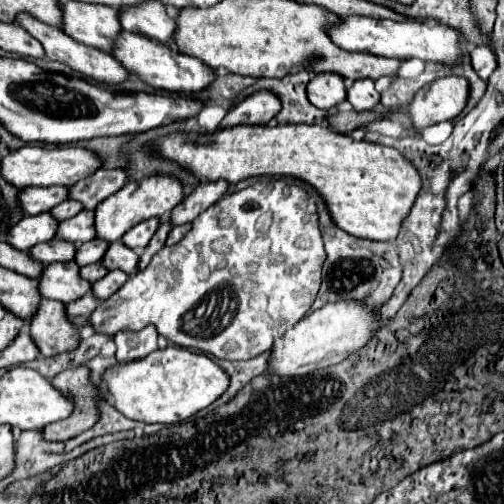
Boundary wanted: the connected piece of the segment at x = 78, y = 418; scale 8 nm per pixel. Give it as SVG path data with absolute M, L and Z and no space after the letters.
M73 367L63 371L61 375L57 375L55 379L51 379L51 383L63 393L69 395L77 407L73 411L73 415L65 421L57 421L51 423L49 427L45 427L43 435L49 441L67 441L73 439L77 435L81 435L83 431L91 429L101 413L99 413L99 405L97 399L101 397L101 391L91 385L91 371L87 367Z

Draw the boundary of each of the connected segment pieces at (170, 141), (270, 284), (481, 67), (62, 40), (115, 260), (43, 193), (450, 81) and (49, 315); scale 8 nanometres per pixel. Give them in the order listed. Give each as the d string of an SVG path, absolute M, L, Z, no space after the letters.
M237 125L233 129L221 129L213 135L195 135L195 133L171 133L161 137L157 143L157 155L169 157L183 167L191 169L203 181L225 179L237 183L239 179L255 175L291 175L311 183L327 201L327 207L333 215L333 221L353 237L373 239L373 241L393 241L399 235L401 223L407 219L417 193L421 191L421 175L417 167L405 159L397 149L385 147L369 141L355 141L349 135L333 133L329 127L321 125Z
M271 179L271 181L257 181L251 187L245 187L241 191L235 191L221 201L213 203L207 211L201 211L201 215L193 221L191 231L173 247L163 247L157 255L153 255L151 263L139 271L137 275L131 275L129 281L117 291L117 295L105 299L91 315L91 327L83 327L81 333L85 331L95 331L95 333L105 333L105 335L115 335L123 329L139 331L147 325L153 325L159 335L169 339L171 343L187 349L197 349L201 353L213 355L217 359L229 359L229 361L243 361L243 359L253 359L265 351L271 351L275 337L283 337L287 329L295 327L311 309L319 287L321 287L321 271L323 271L323 261L327 259L325 247L323 247L323 237L319 229L319 213L317 213L317 197L307 193L303 187L297 183L289 183L287 179Z
M489 45L475 47L475 51L471 53L471 63L481 79L489 79L489 75L497 69L497 59Z
M19 13L17 19L15 19L15 25L23 27L25 31L29 31L29 35L33 35L33 37L43 45L47 59L65 63L65 65L69 65L73 71L81 73L83 77L91 77L91 79L101 81L101 83L107 83L107 85L111 85L111 83L123 83L123 81L129 79L129 73L121 67L121 63L115 63L115 59L113 59L109 53L97 51L97 49L93 49L93 47L89 47L89 45L83 45L83 43L77 43L75 39L71 39L69 35L65 35L61 29L51 27L51 25L47 25L47 23L43 23L43 21L35 19L35 17L29 15L29 13Z
M115 241L109 245L109 251L105 253L103 261L105 267L111 269L121 269L121 271L129 271L129 273L137 273L137 265L139 265L139 255L125 247L121 241Z
M27 187L19 193L19 205L25 215L39 215L51 211L69 199L69 187Z
M441 77L417 93L409 105L409 115L413 117L413 125L419 131L423 127L455 119L465 109L467 99L469 81L465 77Z
M51 299L41 301L37 315L29 323L29 331L43 357L73 351L81 343L79 329L67 319L65 305Z

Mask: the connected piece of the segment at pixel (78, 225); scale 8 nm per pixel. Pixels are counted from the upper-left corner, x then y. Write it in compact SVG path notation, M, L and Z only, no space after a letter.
M83 209L79 215L59 223L57 237L71 243L85 243L95 237L95 211Z

